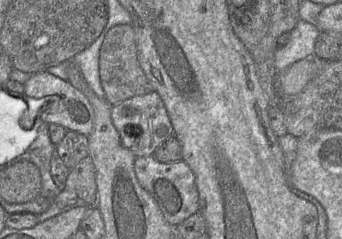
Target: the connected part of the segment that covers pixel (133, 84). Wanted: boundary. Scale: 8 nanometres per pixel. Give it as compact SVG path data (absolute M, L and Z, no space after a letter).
M117 25L107 32L100 48L99 74L105 99L113 106L134 96L145 95L154 90L139 64L135 32L132 25Z

